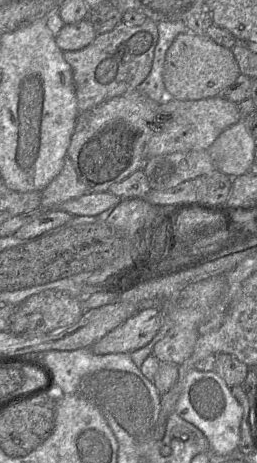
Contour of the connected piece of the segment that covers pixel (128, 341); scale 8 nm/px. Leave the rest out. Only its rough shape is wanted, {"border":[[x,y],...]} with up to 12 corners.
{"border":[[152,306],[91,346],[98,355],[131,353],[146,346],[162,326]]}

